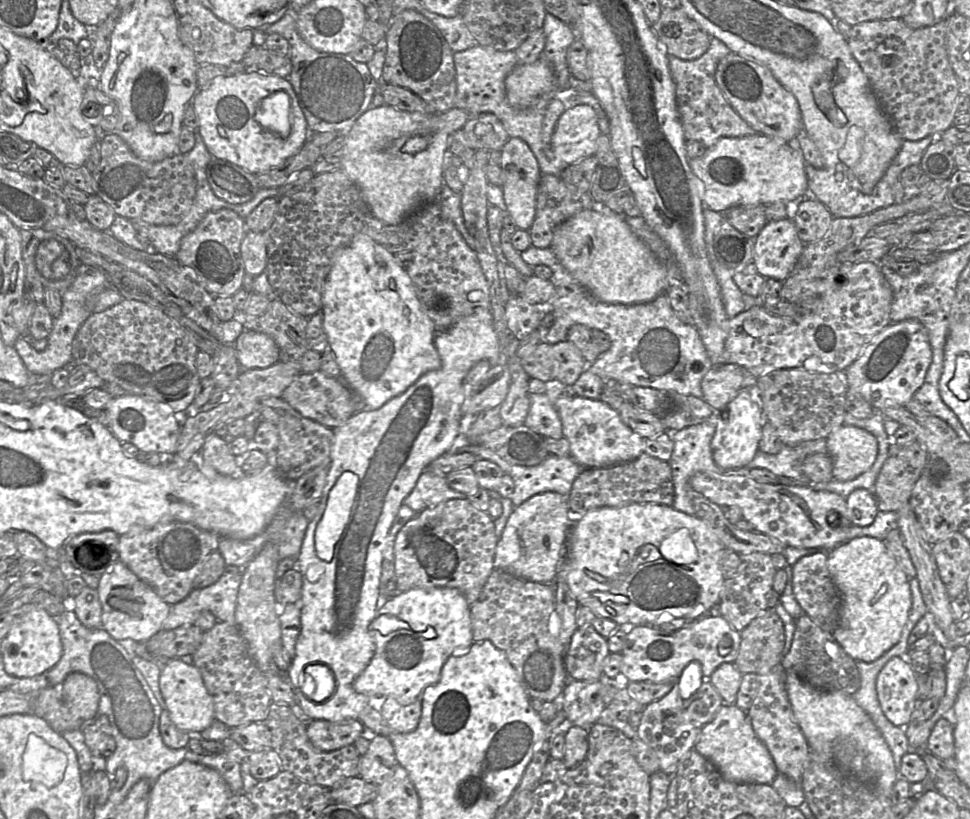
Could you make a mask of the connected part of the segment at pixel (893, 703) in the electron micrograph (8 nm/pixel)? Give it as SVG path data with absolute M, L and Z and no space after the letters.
M901 657L891 658L877 676L876 691L887 719L905 728L919 703L918 684L911 664Z

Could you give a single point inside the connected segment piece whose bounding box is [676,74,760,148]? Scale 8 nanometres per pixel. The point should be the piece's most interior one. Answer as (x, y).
(706, 116)

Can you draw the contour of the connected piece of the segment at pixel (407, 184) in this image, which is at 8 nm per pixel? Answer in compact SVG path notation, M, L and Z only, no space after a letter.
M389 105L369 108L345 133L342 149L341 169L358 186L371 213L380 221L389 225L402 223L411 214L425 204L438 200L444 185L444 154L448 148L448 139L460 130L470 115L465 110L453 108L442 114L421 114L401 111Z

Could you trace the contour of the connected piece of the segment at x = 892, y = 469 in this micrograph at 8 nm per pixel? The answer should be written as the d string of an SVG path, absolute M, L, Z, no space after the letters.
M914 441L903 446L896 456L887 458L875 485L879 511L898 512L909 503L928 457L928 452Z

